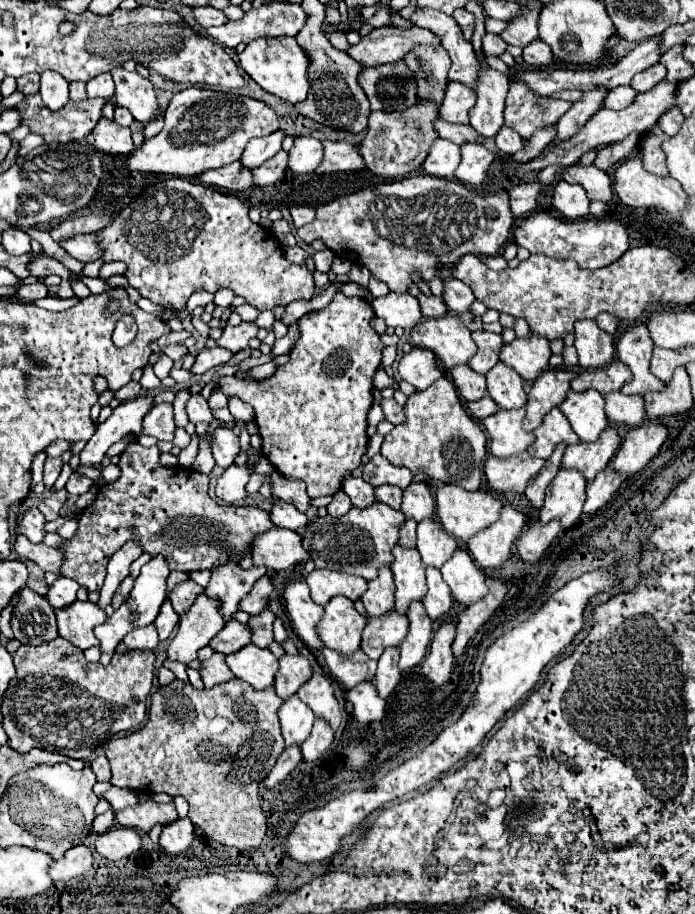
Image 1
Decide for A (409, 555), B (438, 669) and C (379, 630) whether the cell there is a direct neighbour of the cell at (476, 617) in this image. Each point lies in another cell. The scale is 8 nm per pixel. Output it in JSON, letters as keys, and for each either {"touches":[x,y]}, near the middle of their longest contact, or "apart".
{"A":"apart","B":{"touches":[453,641]},"C":"apart"}

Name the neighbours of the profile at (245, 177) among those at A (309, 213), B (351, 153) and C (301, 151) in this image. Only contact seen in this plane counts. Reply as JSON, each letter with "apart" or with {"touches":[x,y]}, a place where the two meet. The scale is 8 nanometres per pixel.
{"A":"apart","B":"apart","C":"apart"}

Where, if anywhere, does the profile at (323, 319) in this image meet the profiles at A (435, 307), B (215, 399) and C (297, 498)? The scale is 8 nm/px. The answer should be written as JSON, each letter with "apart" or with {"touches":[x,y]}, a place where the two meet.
{"A":"apart","B":{"touches":[223,393]},"C":{"touches":[296,479]}}

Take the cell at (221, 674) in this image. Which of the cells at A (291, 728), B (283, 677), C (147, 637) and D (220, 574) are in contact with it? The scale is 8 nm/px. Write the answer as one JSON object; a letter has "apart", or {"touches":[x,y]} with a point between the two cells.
{"A":"apart","B":"apart","C":"apart","D":"apart"}

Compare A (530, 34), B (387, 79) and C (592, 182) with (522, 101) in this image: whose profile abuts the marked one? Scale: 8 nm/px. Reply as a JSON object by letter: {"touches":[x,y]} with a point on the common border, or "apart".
{"A":"apart","B":"apart","C":"apart"}

